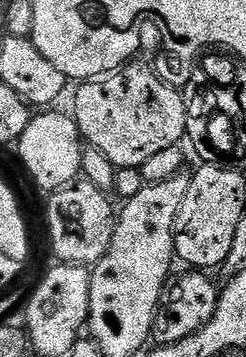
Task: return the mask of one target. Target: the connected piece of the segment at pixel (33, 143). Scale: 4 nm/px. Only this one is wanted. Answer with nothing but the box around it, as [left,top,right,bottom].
[17,109,84,193]

